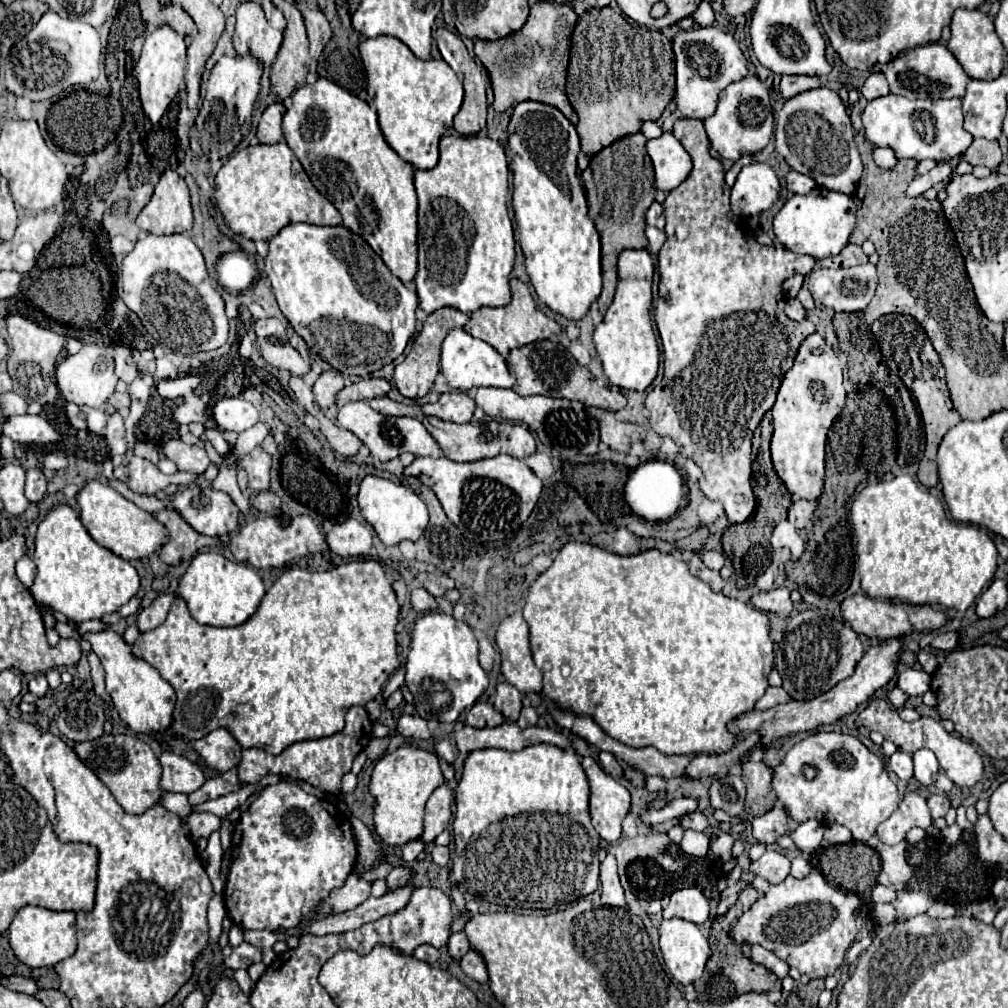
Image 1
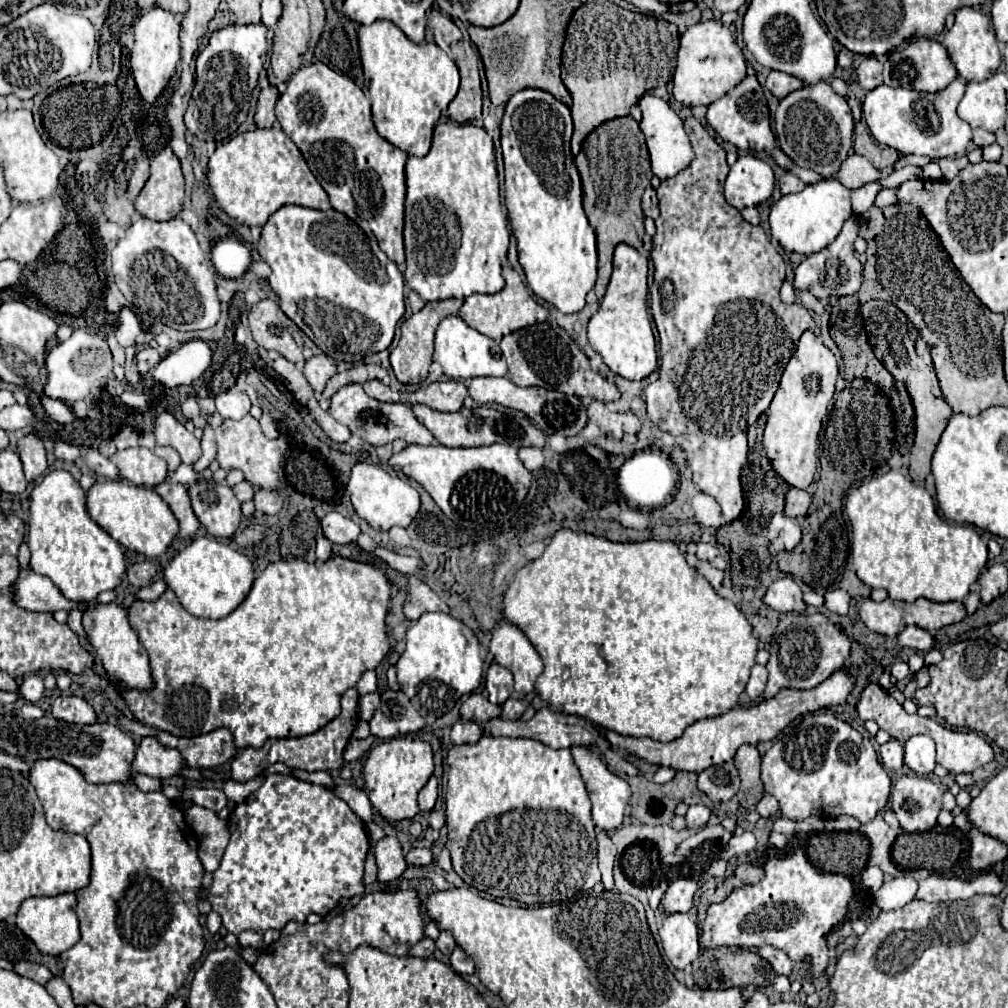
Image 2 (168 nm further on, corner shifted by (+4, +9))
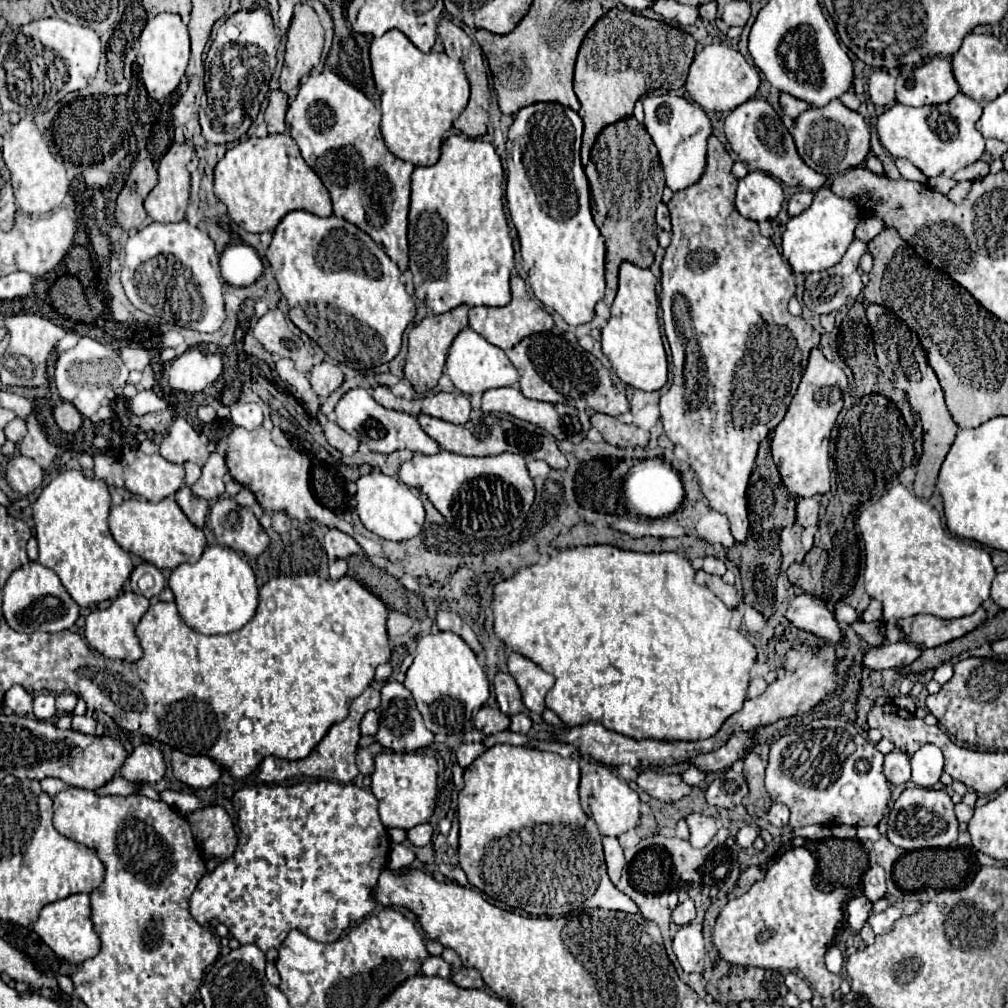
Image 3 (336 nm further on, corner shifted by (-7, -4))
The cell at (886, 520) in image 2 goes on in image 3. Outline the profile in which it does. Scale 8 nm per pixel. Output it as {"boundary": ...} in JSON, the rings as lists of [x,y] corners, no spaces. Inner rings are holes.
{"boundary":[[[904,469],[901,473],[901,482],[888,483],[885,495],[875,505],[870,505],[862,511],[857,518],[859,533],[865,543],[865,553],[867,553],[865,589],[873,599],[883,603],[883,623],[887,627],[887,639],[891,643],[901,641],[901,631],[895,627],[895,621],[899,617],[931,613],[941,619],[957,619],[957,617],[975,613],[975,609],[985,599],[989,599],[991,581],[997,575],[991,563],[991,555],[983,549],[983,546],[952,535],[944,526],[942,516],[935,508],[936,506],[931,505],[929,501],[919,499],[915,493],[909,491],[913,489],[908,488],[906,484],[910,480],[913,483],[915,474],[908,469]]]}

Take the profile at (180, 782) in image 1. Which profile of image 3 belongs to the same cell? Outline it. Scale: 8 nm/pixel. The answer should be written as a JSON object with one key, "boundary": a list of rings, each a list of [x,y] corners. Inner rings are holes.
{"boundary":[[[151,743],[139,745],[133,749],[133,753],[127,757],[125,765],[121,767],[121,775],[135,783],[159,783],[165,777],[167,765],[157,747]]]}

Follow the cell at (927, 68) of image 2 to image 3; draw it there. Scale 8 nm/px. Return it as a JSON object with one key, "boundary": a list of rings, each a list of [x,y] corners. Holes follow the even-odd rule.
{"boundary":[[[933,57],[921,67],[901,67],[897,77],[897,101],[901,105],[923,107],[947,103],[959,93],[951,59]]]}

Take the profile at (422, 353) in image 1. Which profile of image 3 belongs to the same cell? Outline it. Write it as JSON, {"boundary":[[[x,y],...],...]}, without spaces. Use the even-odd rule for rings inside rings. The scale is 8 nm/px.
{"boundary":[[[459,305],[447,313],[441,315],[429,315],[425,317],[419,325],[415,325],[409,333],[409,353],[407,353],[407,363],[405,363],[405,379],[409,379],[409,383],[413,385],[413,389],[417,393],[427,393],[431,391],[441,373],[443,373],[443,365],[447,359],[447,349],[453,343],[453,339],[457,337],[459,331],[463,331],[467,327],[467,305]]]}

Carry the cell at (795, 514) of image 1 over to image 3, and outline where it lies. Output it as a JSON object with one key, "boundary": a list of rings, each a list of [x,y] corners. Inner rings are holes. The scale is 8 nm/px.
{"boundary":[[[815,497],[811,499],[799,499],[796,506],[796,524],[803,528],[815,527],[819,517],[819,501]]]}

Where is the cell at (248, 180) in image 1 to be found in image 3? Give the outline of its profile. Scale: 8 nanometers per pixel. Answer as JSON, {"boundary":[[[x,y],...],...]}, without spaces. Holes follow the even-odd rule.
{"boundary":[[[289,133],[281,135],[267,135],[263,139],[259,137],[249,137],[241,141],[237,147],[229,149],[225,157],[217,163],[215,167],[215,195],[219,201],[227,205],[229,217],[243,227],[249,233],[265,233],[273,231],[281,219],[291,213],[291,211],[307,211],[319,217],[331,217],[333,207],[331,207],[331,197],[321,179],[315,175],[315,171],[303,161],[297,143],[291,139]]]}

